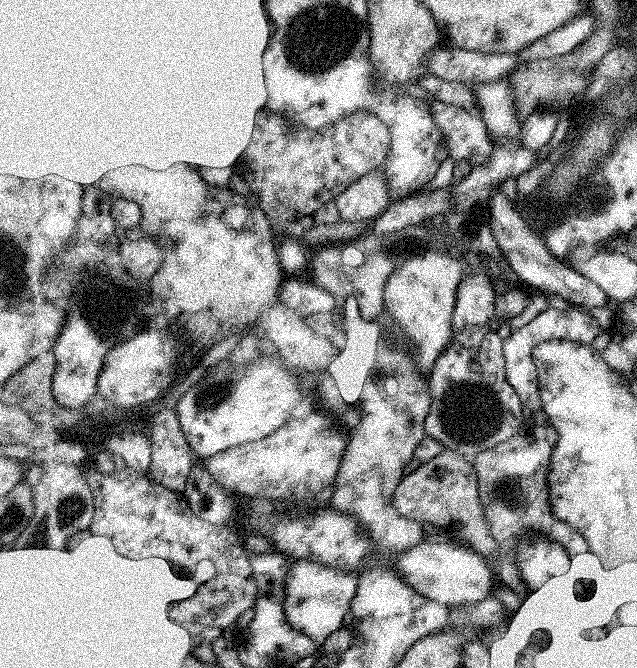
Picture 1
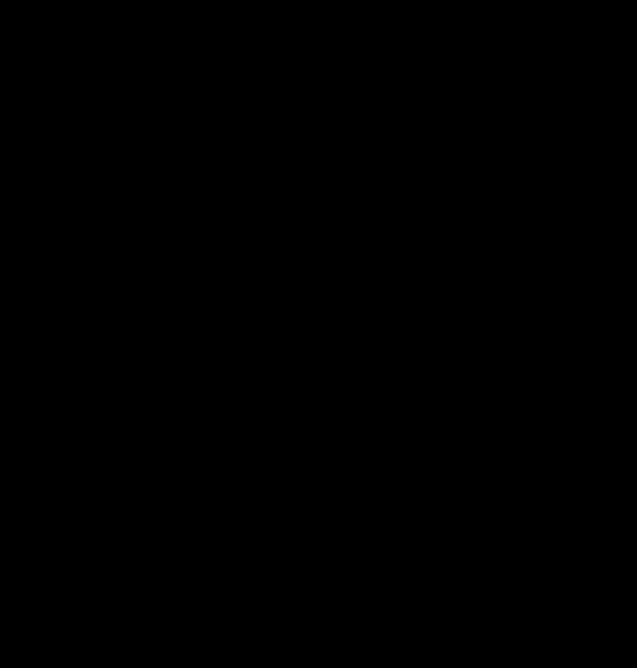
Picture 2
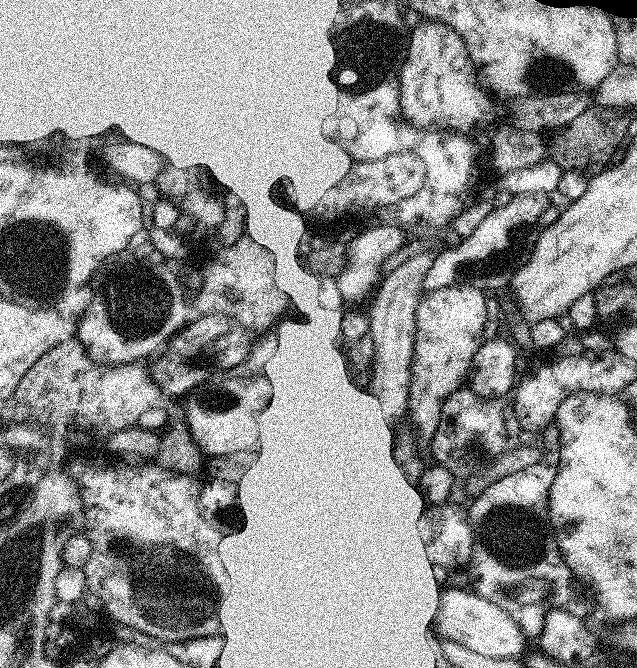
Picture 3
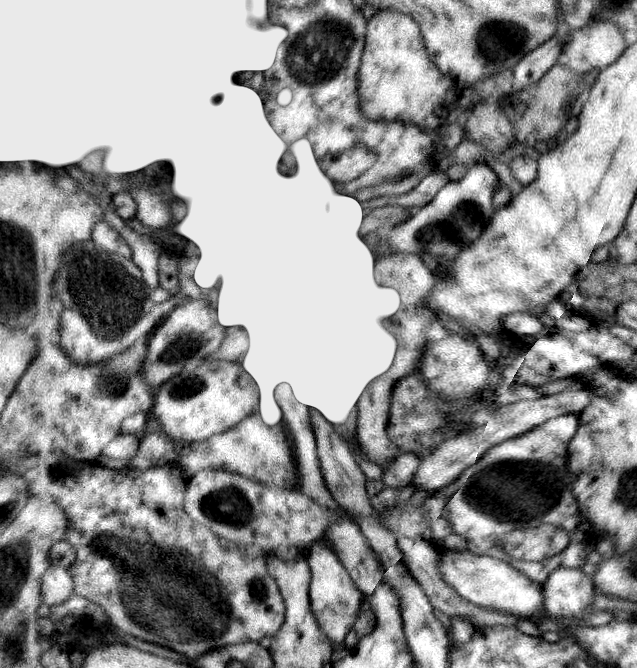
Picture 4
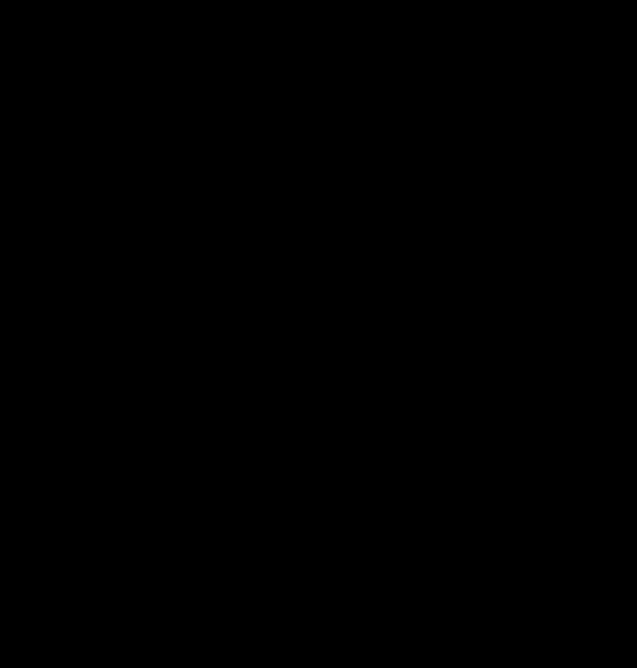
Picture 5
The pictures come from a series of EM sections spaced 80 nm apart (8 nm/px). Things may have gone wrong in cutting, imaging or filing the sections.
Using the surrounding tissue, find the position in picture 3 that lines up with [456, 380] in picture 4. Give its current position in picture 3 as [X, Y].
[492, 395]

